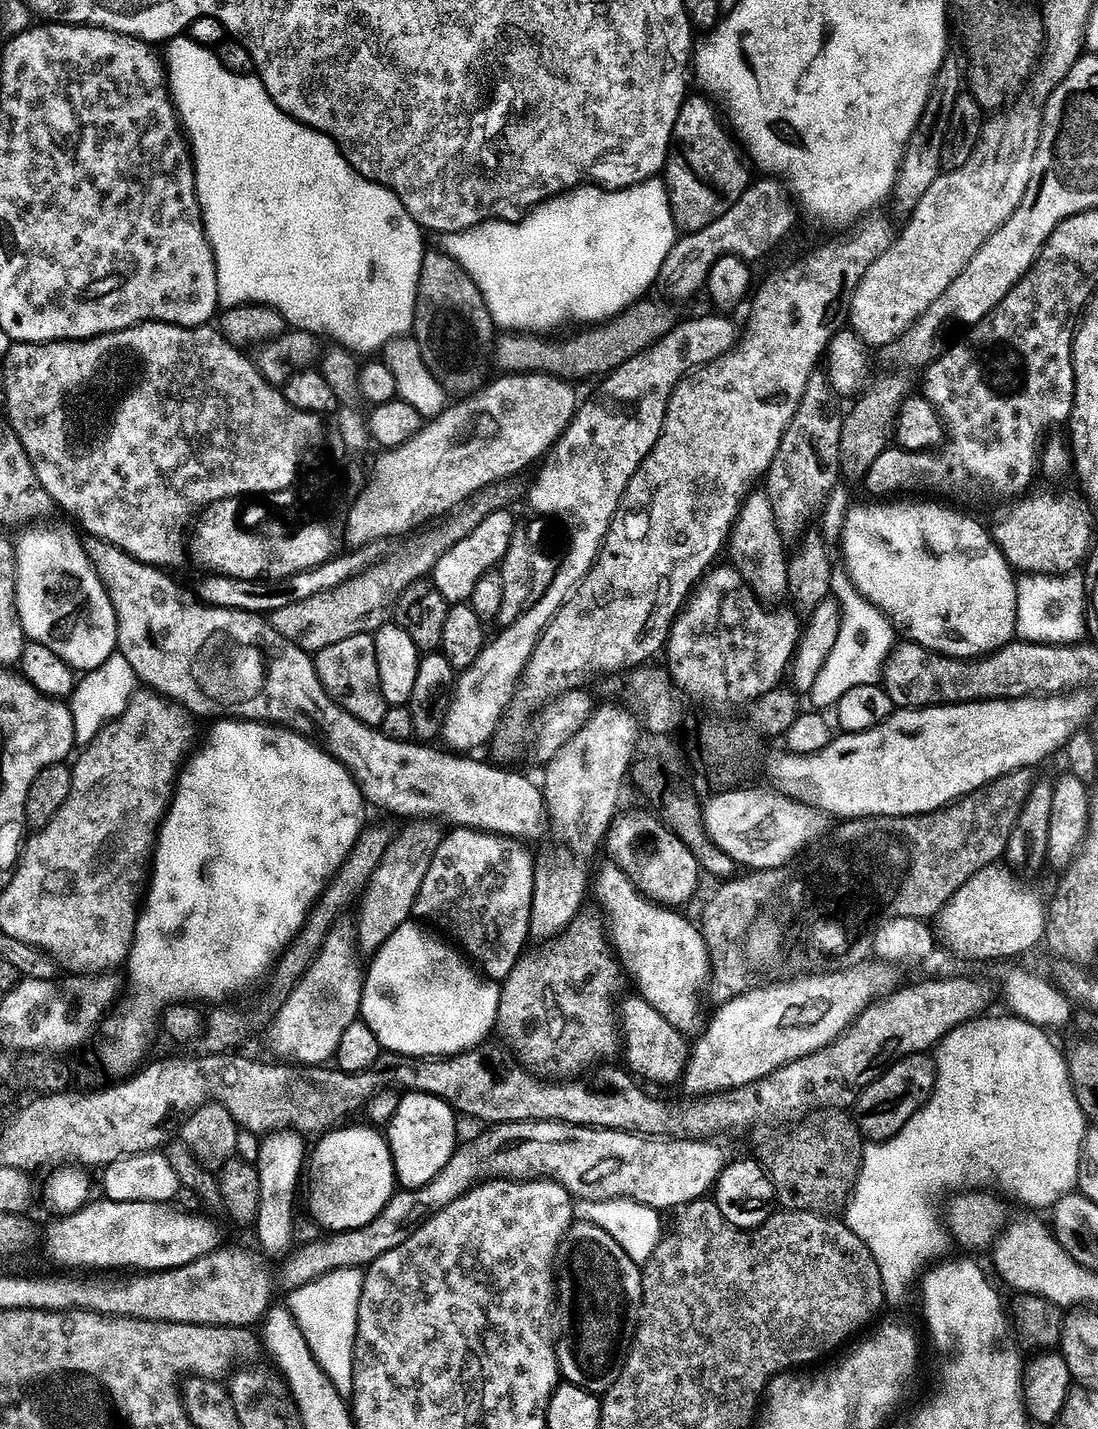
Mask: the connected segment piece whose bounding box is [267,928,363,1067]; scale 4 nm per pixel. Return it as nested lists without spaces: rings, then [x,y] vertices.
[[[342,928],[333,929],[319,957],[311,964],[288,1002],[268,1026],[268,1048],[273,1059],[301,1067],[321,1067],[335,1059],[343,1034],[346,1034],[347,1027],[357,1023],[363,1009],[362,972],[359,972],[352,958],[353,941],[349,937],[348,940]]]

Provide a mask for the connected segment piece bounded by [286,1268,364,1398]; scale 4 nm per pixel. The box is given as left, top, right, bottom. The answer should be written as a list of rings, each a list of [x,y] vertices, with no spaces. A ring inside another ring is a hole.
[[[359,1268],[327,1272],[324,1276],[295,1289],[286,1302],[305,1335],[314,1358],[320,1363],[322,1370],[326,1370],[330,1382],[334,1382],[334,1386],[346,1398],[351,1397],[354,1382],[356,1332],[363,1284],[364,1272]]]

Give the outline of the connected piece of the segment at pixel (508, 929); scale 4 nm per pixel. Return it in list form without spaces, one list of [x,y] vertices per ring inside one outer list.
[[[457,827],[455,830],[449,832],[449,836],[447,833],[447,835],[441,839],[438,850],[434,854],[434,862],[430,862],[430,870],[426,870],[426,882],[422,882],[422,890],[418,894],[418,898],[412,907],[413,917],[415,917],[417,921],[423,922],[425,925],[433,924],[433,926],[428,925],[433,929],[441,928],[441,930],[445,932],[445,934],[443,933],[445,937],[453,936],[453,938],[457,940],[455,943],[479,965],[483,975],[487,977],[489,981],[503,982],[508,979],[508,976],[514,971],[516,965],[520,963],[522,957],[525,955],[524,947],[530,944],[531,904],[534,902],[535,872],[538,869],[537,865],[535,863],[532,864],[531,854],[522,849],[525,847],[519,846],[513,839],[504,839],[500,836],[488,835],[487,832],[472,831],[471,828]]]

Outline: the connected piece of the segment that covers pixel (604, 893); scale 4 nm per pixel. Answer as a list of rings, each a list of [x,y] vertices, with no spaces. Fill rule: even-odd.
[[[607,863],[606,867],[604,867],[598,874],[598,878],[594,880],[594,896],[596,892],[596,898],[604,912],[604,916],[606,918],[606,924],[608,926],[608,934],[610,938],[608,937],[609,943],[613,944],[614,950],[623,966],[623,968],[628,972],[629,976],[636,981],[636,984],[638,986],[637,993],[639,994],[639,997],[642,997],[650,1005],[652,1005],[668,1022],[670,1022],[671,1026],[673,1026],[675,1029],[686,1032],[687,1029],[694,1025],[696,1022],[696,990],[700,986],[700,980],[704,980],[707,978],[709,979],[709,976],[711,975],[711,956],[708,953],[708,944],[705,942],[705,938],[703,934],[701,933],[701,929],[697,927],[697,925],[693,922],[693,924],[686,918],[684,918],[684,914],[680,913],[679,911],[676,911],[675,909],[669,909],[669,908],[663,908],[660,904],[653,903],[652,900],[646,899],[641,893],[638,891],[638,889],[634,886],[632,882],[629,880],[629,876],[622,871],[619,867],[617,867],[613,863]],[[642,906],[646,908],[646,918],[642,914],[638,914],[634,916],[630,911],[632,911],[634,908]]]

